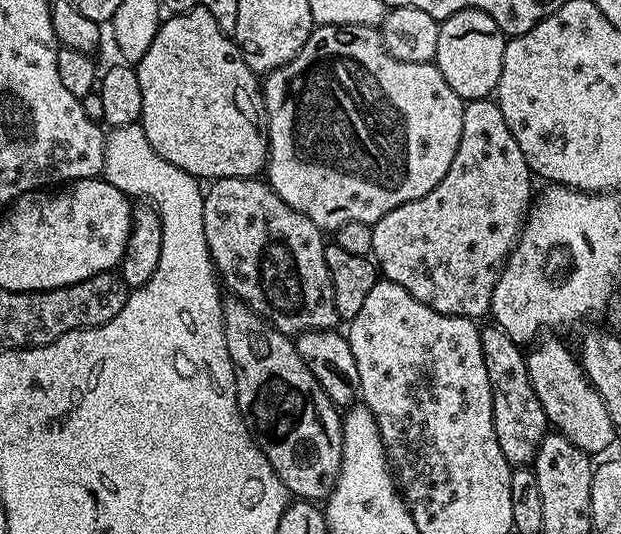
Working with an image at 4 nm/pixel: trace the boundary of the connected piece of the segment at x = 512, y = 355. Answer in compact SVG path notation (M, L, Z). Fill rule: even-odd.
M482 325L480 331L483 364L487 364L487 376L493 389L495 440L499 440L499 448L503 448L503 456L510 467L516 468L532 463L550 424L543 412L543 404L539 404L539 396L535 396L535 388L531 388L531 378L527 376L526 351L497 325L488 325Z

